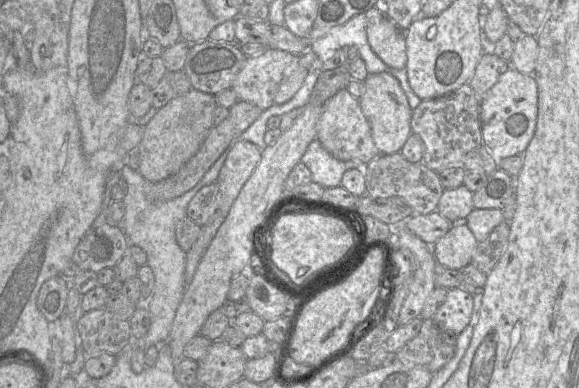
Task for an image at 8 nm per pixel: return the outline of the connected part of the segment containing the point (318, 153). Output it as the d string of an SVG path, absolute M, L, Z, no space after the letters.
M314 139L308 146L301 162L310 170L312 182L324 188L333 188L341 185L345 171L355 168L363 168L360 161L341 161L327 152L318 141Z

